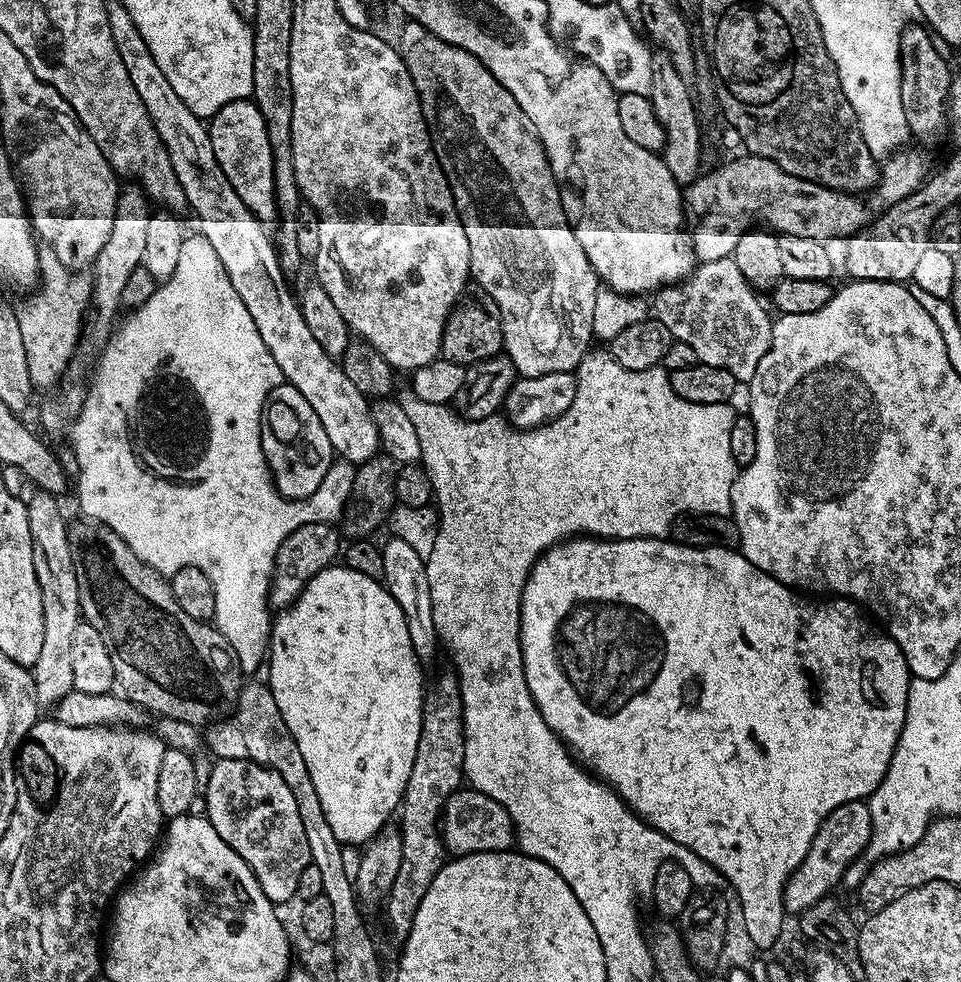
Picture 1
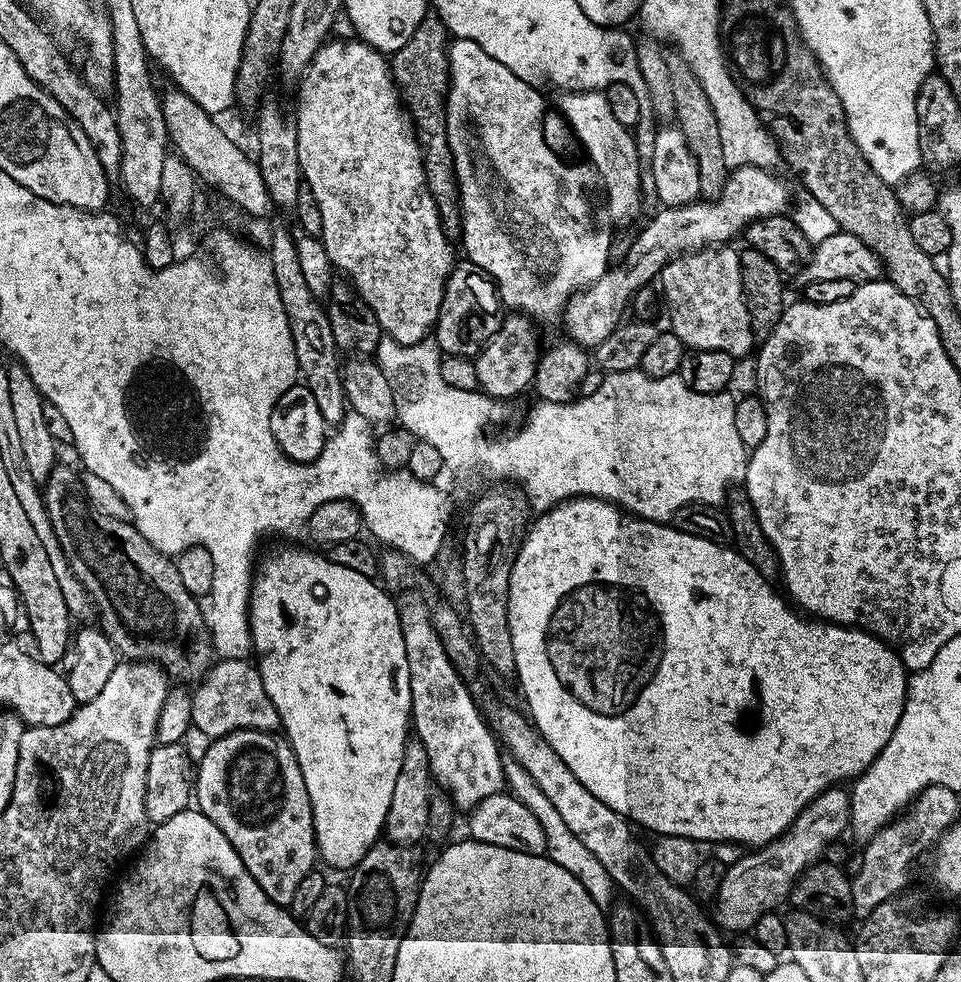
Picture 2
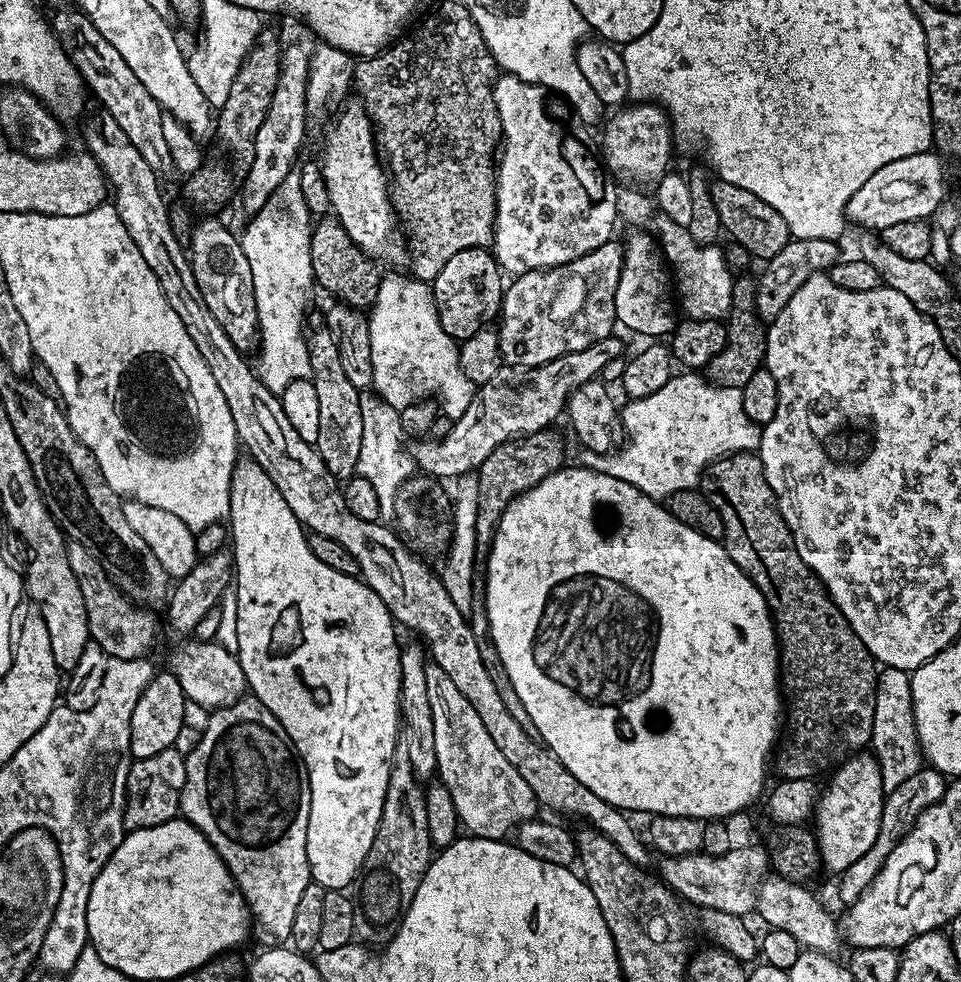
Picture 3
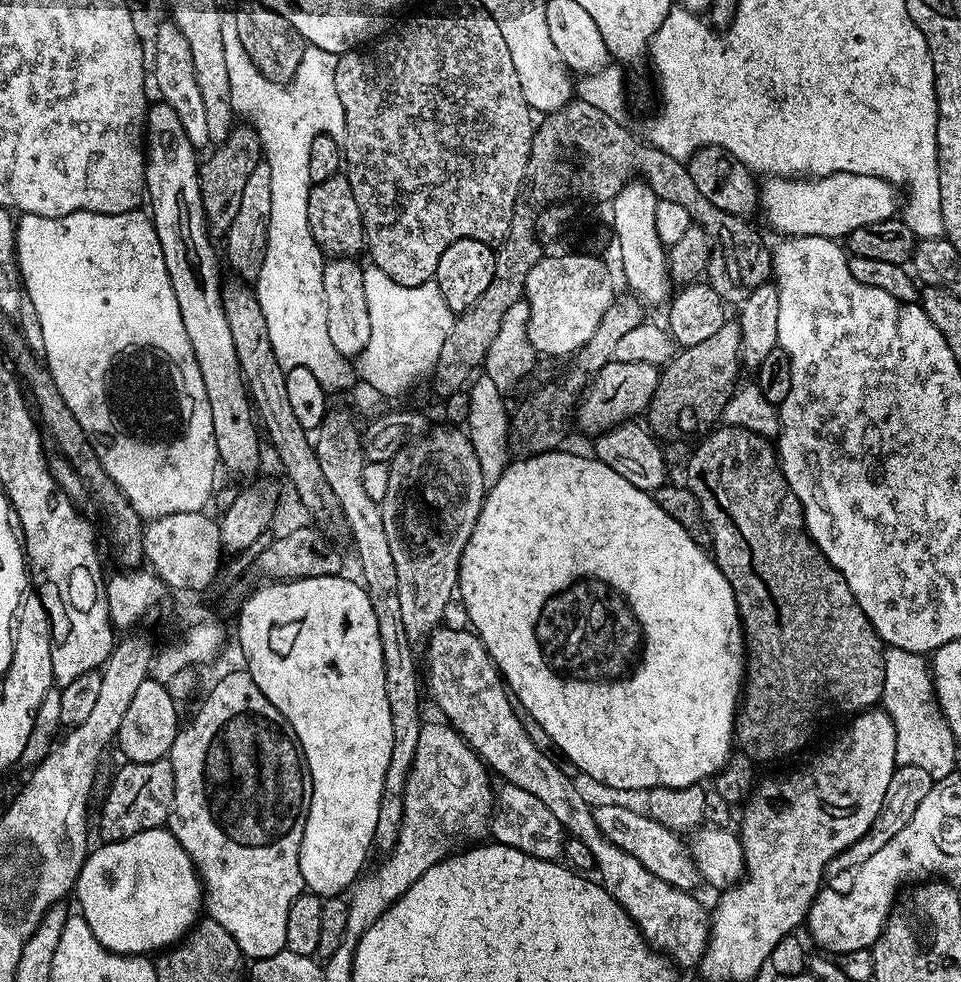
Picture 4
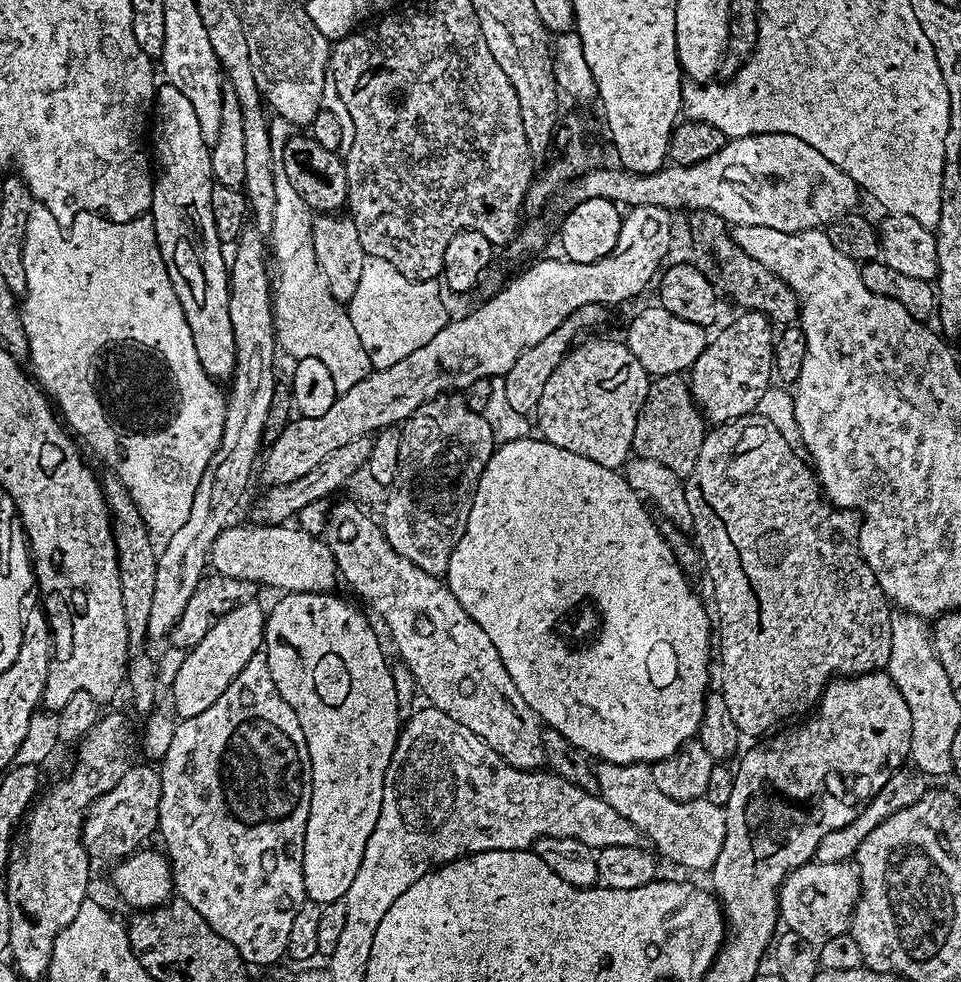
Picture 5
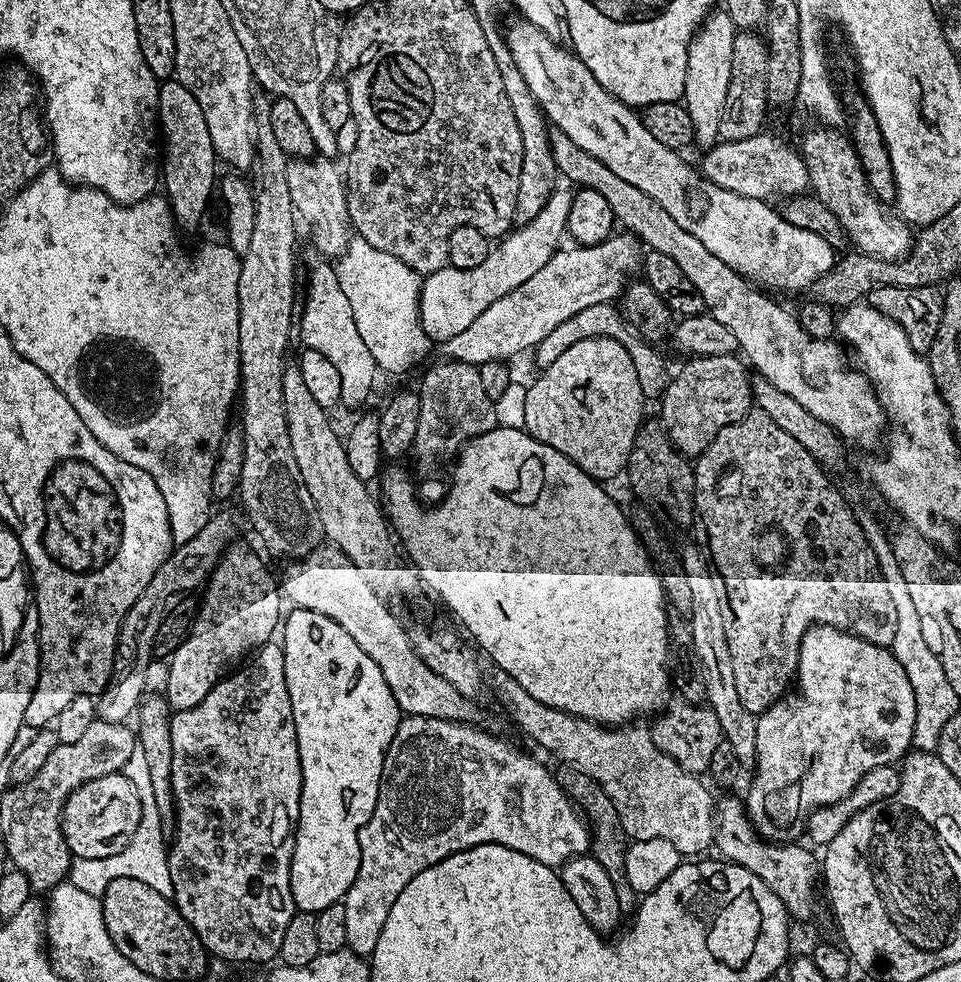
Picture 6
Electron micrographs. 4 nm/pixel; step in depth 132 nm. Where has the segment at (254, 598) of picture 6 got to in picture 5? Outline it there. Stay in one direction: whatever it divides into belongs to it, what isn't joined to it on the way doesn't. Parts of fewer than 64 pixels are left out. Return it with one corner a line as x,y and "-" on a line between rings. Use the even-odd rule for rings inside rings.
249,598
243,604
237,604
234,610
230,610
210,630
206,630
206,638
198,642
198,646
187,649
185,661
178,669
174,682
170,687
172,693
172,708
180,720
194,718
194,714
202,714
202,710
210,710
218,698
222,698
222,690
242,674
242,666
250,662
262,648
264,643
265,609
259,608

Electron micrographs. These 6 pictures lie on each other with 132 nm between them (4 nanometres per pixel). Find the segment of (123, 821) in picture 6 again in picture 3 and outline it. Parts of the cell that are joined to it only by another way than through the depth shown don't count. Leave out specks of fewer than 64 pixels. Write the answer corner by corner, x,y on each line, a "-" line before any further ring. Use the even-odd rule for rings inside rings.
173,746
150,758
133,759
126,778
126,802
124,803
124,827
128,832
139,828
158,826
167,820
177,819
180,795
186,782
186,756

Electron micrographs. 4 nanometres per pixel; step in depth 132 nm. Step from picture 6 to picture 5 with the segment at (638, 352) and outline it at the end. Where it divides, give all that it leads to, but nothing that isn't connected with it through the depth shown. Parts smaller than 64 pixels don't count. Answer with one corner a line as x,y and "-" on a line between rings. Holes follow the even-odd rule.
586,303
580,306
578,310
574,310
559,324
550,334
546,336
540,343
536,343
534,347
527,348
514,362
514,366
510,368
504,376
506,384
506,397
508,403
516,411
524,415
531,415
538,404
538,400
542,398
543,387
549,381
550,375
553,374
557,366
561,364
564,357
573,345
572,341
582,330
596,328
602,325
608,318
609,309
600,303

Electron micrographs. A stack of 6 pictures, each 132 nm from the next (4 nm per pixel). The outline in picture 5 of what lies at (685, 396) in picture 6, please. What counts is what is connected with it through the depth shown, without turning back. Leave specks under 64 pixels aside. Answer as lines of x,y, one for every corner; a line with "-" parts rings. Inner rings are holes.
745,311
744,316
737,318
733,324
728,324
717,336
709,339
706,350
698,354
698,358
692,363
690,369
690,387
692,397
696,399
696,405
703,412
705,421
709,425
719,426
728,424
743,416
756,412
756,403
766,394
774,380
774,331
768,317
761,312

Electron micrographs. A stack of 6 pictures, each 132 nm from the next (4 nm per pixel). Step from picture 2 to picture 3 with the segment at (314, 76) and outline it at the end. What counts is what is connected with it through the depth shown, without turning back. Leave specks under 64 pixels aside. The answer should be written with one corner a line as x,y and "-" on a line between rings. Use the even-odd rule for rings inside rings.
359,103
346,105
341,110
340,117
329,126
328,133
324,136
324,149
321,150
320,156
318,155
318,163
322,170
322,178
326,182
326,190
330,194
328,206
331,215
339,220
346,234
350,234
352,241
364,251
365,256
380,258
387,250
396,228
398,229
398,217
392,209
390,177
378,151
372,120

